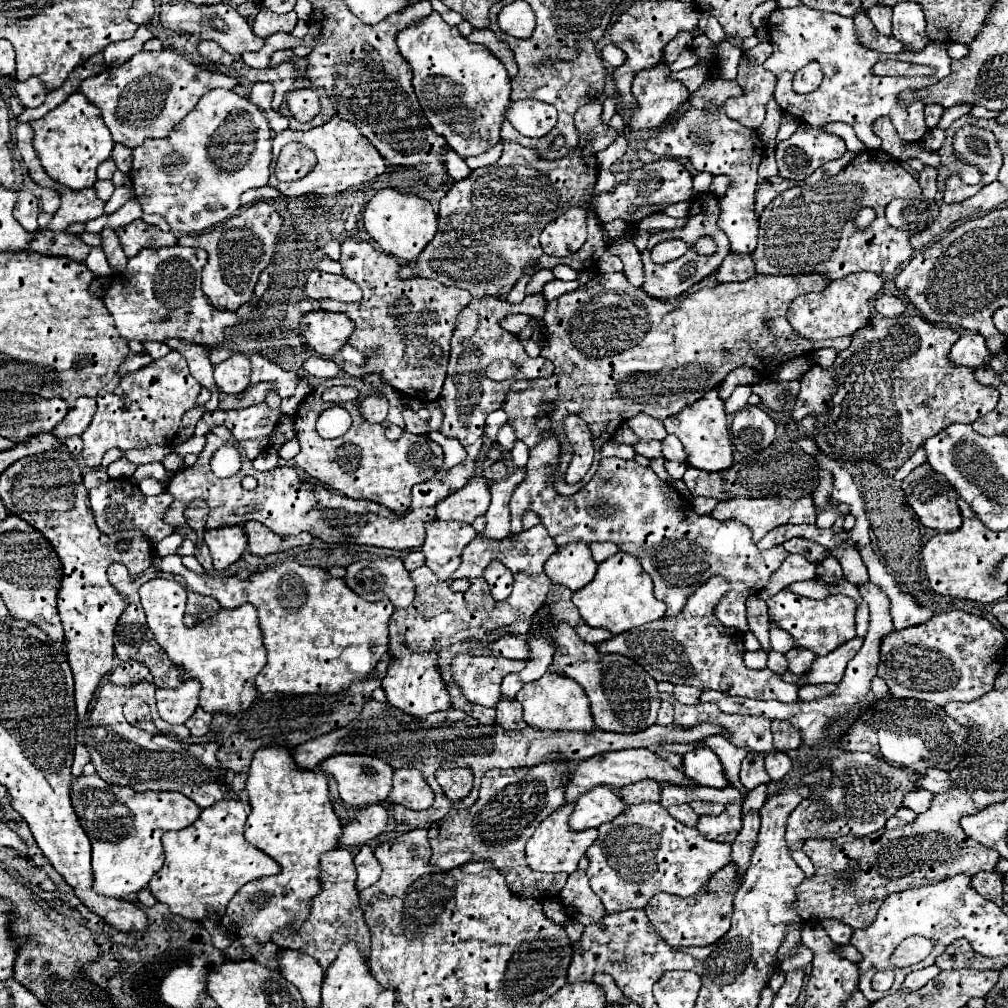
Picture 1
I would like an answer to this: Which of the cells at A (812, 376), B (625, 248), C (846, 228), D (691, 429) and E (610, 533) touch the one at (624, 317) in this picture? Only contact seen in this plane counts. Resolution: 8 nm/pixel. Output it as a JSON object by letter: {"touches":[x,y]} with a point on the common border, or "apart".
{"A":{"touches":[847,346]},"B":{"touches":[629,281]},"C":{"touches":[796,274]},"D":{"touches":[691,402]},"E":{"touches":[556,455]}}

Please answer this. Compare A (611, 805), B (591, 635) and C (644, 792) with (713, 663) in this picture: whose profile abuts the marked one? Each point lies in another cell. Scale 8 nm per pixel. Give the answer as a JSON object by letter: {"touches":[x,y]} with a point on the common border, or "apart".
{"A":"apart","B":{"touches":[605,641]},"C":"apart"}

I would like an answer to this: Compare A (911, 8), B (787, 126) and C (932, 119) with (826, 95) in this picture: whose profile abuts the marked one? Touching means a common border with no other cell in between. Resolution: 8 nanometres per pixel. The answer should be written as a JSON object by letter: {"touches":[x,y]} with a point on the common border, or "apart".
{"A":{"touches":[918,51]},"B":{"touches":[793,117]},"C":{"touches":[924,117]}}

